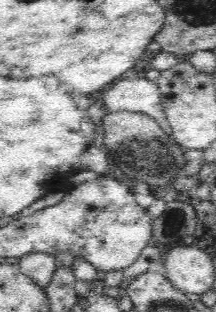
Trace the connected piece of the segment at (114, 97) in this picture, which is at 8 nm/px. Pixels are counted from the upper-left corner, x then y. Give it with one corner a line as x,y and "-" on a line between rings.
146,77
137,79
125,78
122,79
122,81
115,80
109,87
110,89
108,89
108,91
104,91
103,103
111,112
130,111
134,113
146,113
158,122
158,125
166,134
172,135
169,121
167,120
167,117
165,117
161,107
160,89
158,88
156,81
149,81

